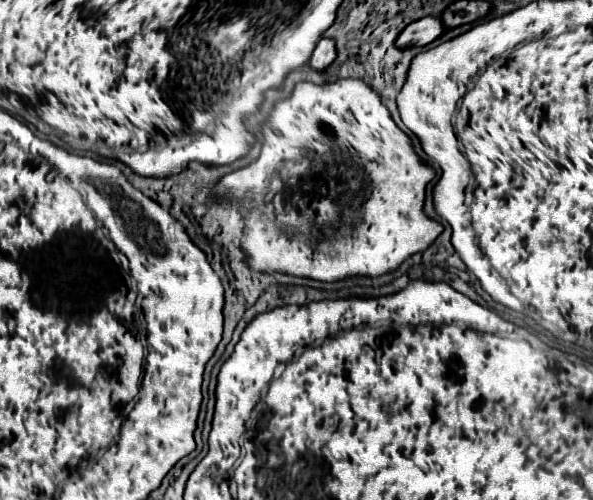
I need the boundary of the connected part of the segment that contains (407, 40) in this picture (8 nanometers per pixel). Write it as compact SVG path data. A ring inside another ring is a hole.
M437 16L421 18L409 24L397 38L397 48L411 48L411 46L427 46L437 40L445 32L445 24Z

